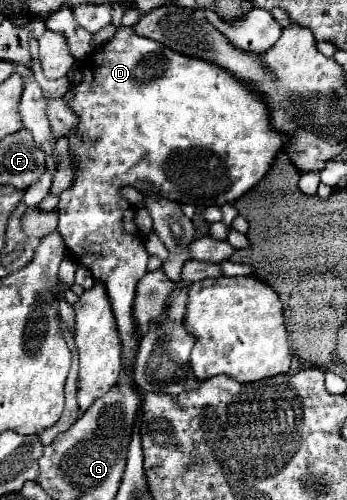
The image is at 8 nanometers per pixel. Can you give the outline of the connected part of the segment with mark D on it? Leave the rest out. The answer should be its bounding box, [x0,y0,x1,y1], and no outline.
[58,28,286,370]

